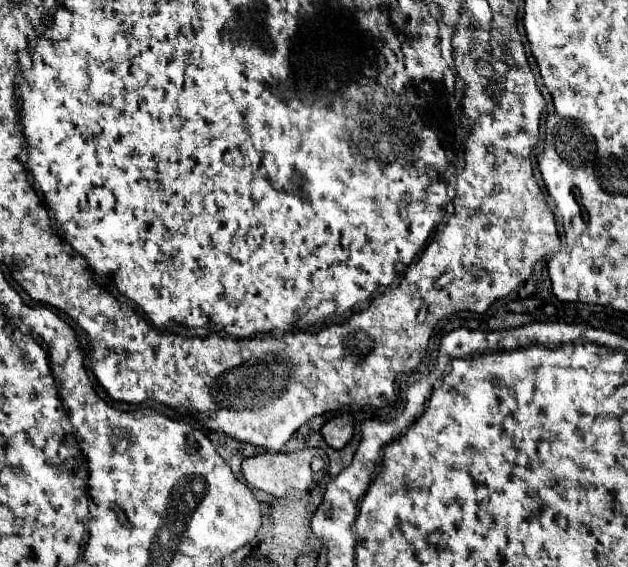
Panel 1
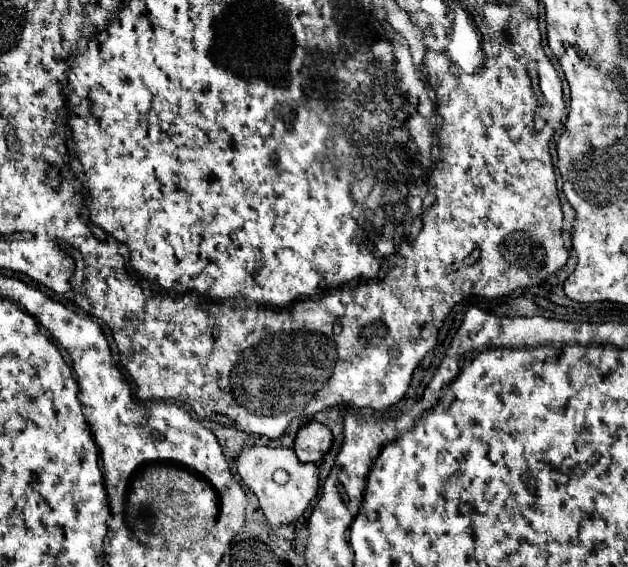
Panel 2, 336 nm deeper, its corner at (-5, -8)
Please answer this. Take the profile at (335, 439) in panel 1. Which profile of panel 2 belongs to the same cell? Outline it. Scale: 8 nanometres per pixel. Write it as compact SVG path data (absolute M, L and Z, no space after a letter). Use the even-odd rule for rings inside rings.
M312 420L298 430L294 452L300 462L318 462L332 448L332 440L334 436L330 428L322 422Z

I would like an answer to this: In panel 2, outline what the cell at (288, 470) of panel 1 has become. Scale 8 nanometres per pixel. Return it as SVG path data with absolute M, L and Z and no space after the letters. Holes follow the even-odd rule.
M252 446L246 448L238 460L236 470L240 480L258 496L260 508L270 524L290 524L296 522L308 504L316 498L320 486L320 470L316 464L304 464L296 458L290 448L268 448Z

